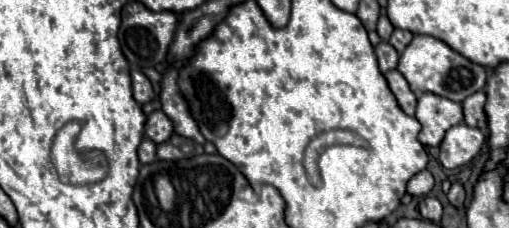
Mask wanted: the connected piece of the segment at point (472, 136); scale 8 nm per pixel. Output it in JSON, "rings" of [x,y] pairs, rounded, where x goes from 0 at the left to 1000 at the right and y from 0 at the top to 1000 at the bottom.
{"rings":[[[906,535],[878,570],[866,623],[862,702],[874,737],[917,728],[941,675],[949,623],[953,623],[953,588],[945,570]]]}

